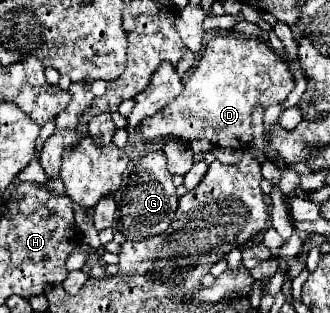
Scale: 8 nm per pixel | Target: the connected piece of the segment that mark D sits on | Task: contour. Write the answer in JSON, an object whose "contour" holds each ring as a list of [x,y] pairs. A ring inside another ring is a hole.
{"contour":[[[232,32],[212,36],[196,66],[186,72],[184,90],[168,106],[140,122],[138,130],[146,140],[158,136],[176,136],[180,140],[208,140],[220,148],[246,150],[252,140],[250,110],[264,102],[272,106],[282,102],[294,88],[288,66],[270,46],[258,38],[242,38]]]}

